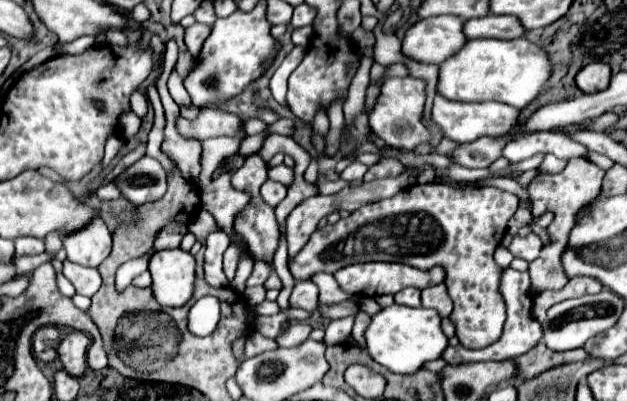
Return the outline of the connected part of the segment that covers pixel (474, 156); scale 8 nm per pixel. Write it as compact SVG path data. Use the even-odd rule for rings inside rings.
M486 137L486 139L478 139L474 143L464 143L460 145L456 151L452 151L452 157L456 163L464 165L464 167L470 167L470 169L484 169L488 165L492 165L504 145L508 143L508 137L498 137L498 139L492 139L492 137Z

